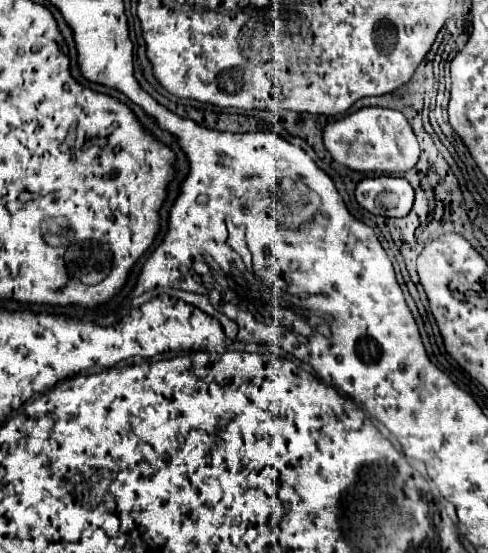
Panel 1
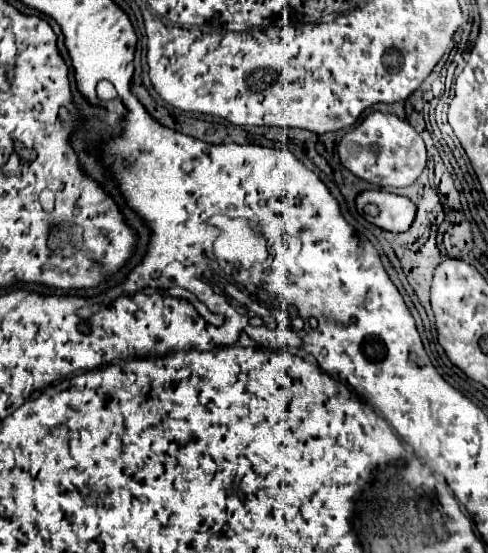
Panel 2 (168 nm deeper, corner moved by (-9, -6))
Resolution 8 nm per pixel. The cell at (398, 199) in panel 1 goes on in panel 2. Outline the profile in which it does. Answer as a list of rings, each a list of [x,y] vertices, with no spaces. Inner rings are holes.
[[[362,191],[356,207],[366,221],[392,233],[408,231],[416,217],[416,205],[408,197],[388,191]]]

